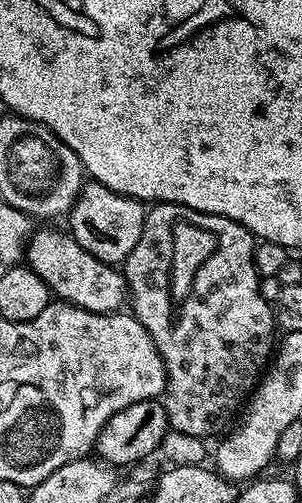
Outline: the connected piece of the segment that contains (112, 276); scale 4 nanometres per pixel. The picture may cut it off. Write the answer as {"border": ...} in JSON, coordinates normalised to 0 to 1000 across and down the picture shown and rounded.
{"border":[[[119,455],[89,475],[83,521],[109,541],[123,541],[123,549],[136,549],[136,557],[149,557],[149,565],[185,594],[215,598],[235,608],[265,608],[325,624],[374,624],[404,618],[424,598],[421,555],[404,543],[371,523],[321,517],[321,509],[281,501],[281,493],[268,493],[268,485],[255,485],[255,477],[238,473],[232,463],[209,459],[205,465],[195,457]]]}

